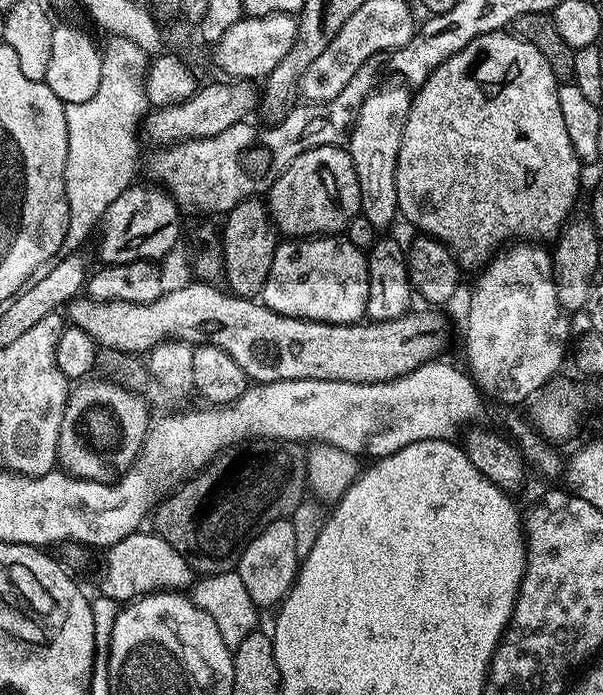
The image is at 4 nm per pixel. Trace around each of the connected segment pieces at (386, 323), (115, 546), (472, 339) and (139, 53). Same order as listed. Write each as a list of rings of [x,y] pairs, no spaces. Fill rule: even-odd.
[[[191,282],[181,288],[165,291],[154,300],[142,304],[117,300],[93,300],[77,298],[67,305],[66,316],[75,327],[86,330],[101,349],[113,348],[116,354],[148,354],[160,343],[181,340],[191,346],[209,344],[218,346],[242,366],[249,381],[258,384],[283,380],[337,380],[338,382],[362,382],[377,384],[410,374],[418,366],[435,360],[447,342],[442,317],[432,312],[409,311],[408,315],[393,320],[357,322],[355,324],[327,324],[317,320],[303,320],[283,316],[270,310],[262,302],[247,296],[234,296],[218,289],[210,282]]]
[[[137,530],[130,533],[126,538],[109,545],[103,553],[104,565],[100,568],[100,592],[108,600],[120,600],[119,602],[130,602],[137,596],[147,594],[153,590],[188,590],[194,583],[194,573],[188,567],[187,562],[170,546],[168,540],[157,536],[155,531]]]
[[[512,242],[497,251],[477,276],[480,277],[473,282],[468,296],[467,371],[485,397],[493,396],[504,404],[520,404],[527,396],[535,397],[536,388],[545,387],[543,384],[563,366],[564,355],[567,357],[570,352],[570,316],[558,302],[552,253],[536,242]]]
[[[109,35],[102,46],[102,77],[94,98],[87,102],[65,105],[67,124],[67,164],[64,171],[64,185],[67,190],[68,222],[66,238],[60,247],[60,256],[77,253],[86,238],[95,231],[96,225],[103,219],[105,210],[125,192],[135,181],[136,162],[138,160],[138,142],[140,143],[140,125],[150,110],[145,96],[144,76],[150,63],[150,56],[137,46],[136,42],[116,35]]]

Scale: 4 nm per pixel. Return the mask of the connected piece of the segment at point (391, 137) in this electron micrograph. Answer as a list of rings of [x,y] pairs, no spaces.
[[[400,84],[377,87],[364,99],[362,110],[358,112],[346,145],[360,183],[360,215],[377,230],[384,230],[384,227],[398,220],[400,211],[396,167],[398,150],[402,146],[402,130],[406,130],[406,118],[410,114],[413,97],[413,93],[407,92],[403,88],[405,85]]]

